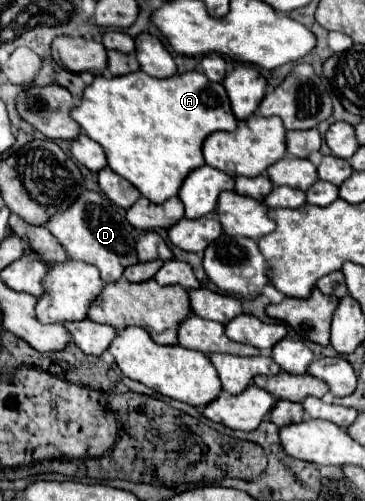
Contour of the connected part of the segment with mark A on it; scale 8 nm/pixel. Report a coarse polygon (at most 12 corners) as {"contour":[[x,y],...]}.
{"contour":[[200,71],[96,75],[70,115],[152,203],[236,129]]}

